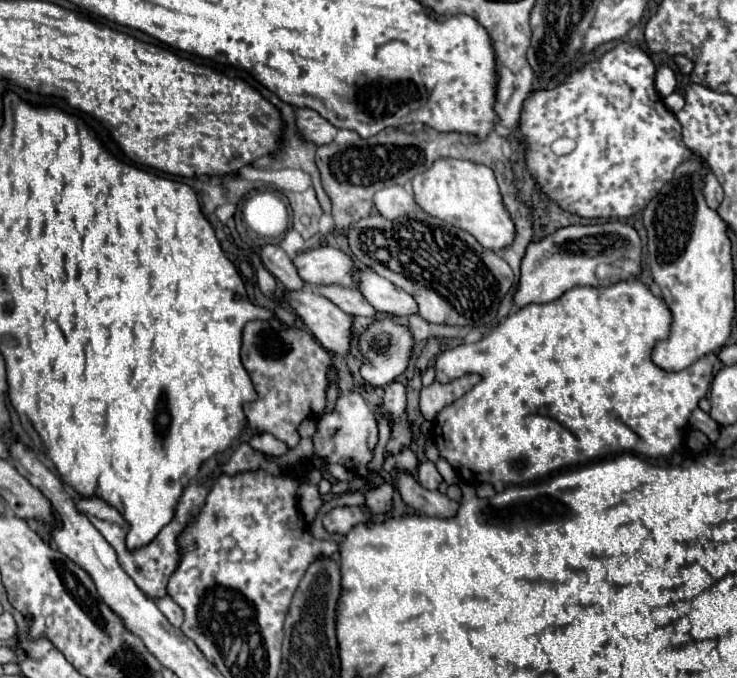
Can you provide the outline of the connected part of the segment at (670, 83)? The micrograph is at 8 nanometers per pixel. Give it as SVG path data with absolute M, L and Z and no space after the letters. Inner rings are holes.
M663 63L663 65L657 69L657 79L655 79L657 91L661 93L661 97L667 97L667 95L671 95L671 93L675 91L675 85L677 85L677 81L675 81L673 69L671 69L667 63Z

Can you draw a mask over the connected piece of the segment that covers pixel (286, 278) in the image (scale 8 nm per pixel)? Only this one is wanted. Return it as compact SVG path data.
M279 245L263 247L261 259L263 265L273 273L273 277L279 279L289 291L299 291L299 287L303 287L303 279L299 279L299 273L295 271L295 263Z

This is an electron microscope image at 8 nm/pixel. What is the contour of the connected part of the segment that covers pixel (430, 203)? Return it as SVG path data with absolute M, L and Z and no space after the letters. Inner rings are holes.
M437 159L431 169L413 179L413 191L415 201L423 211L475 235L475 239L491 251L507 249L517 235L515 223L511 221L499 193L495 175L485 165L475 165L461 159Z

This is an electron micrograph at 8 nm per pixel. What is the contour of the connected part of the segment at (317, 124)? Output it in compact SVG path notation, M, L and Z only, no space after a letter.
M305 107L305 109L297 109L295 115L297 115L297 129L307 141L325 145L335 139L337 129L331 123L327 123L327 119L323 119L317 111L311 111Z

